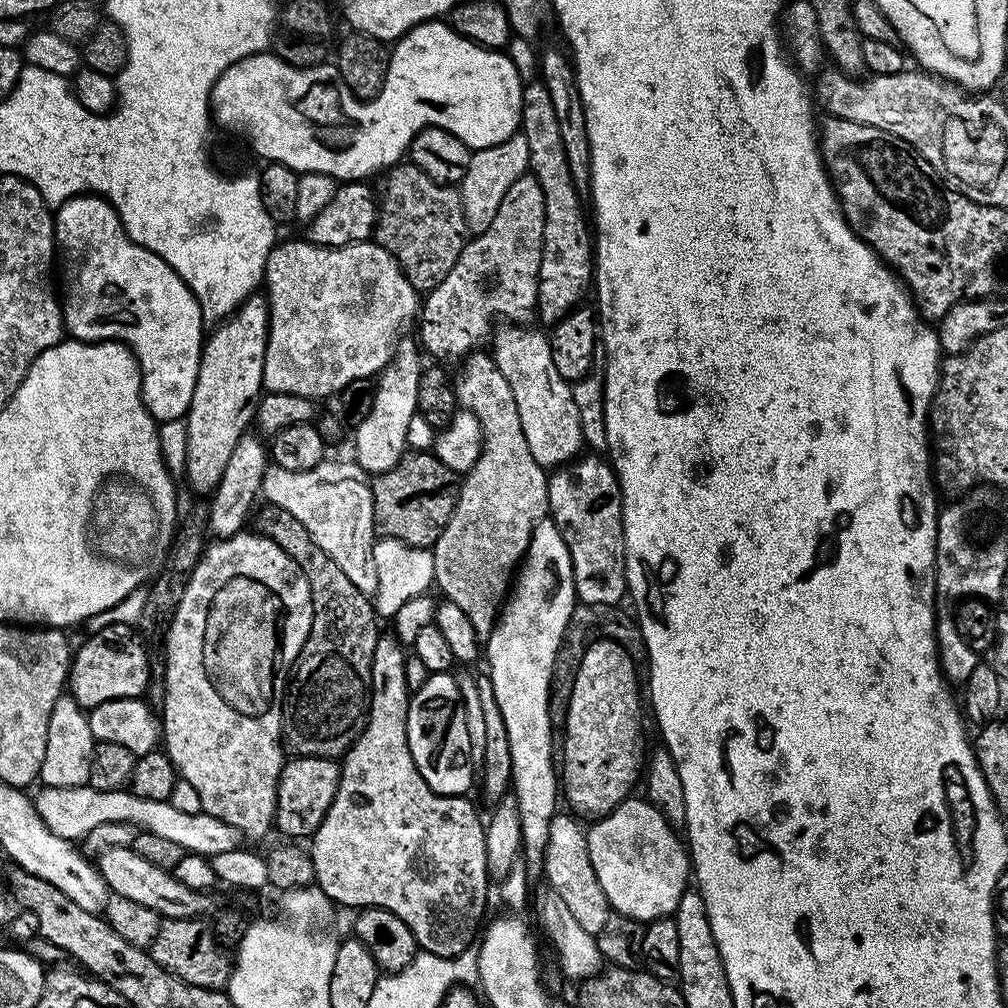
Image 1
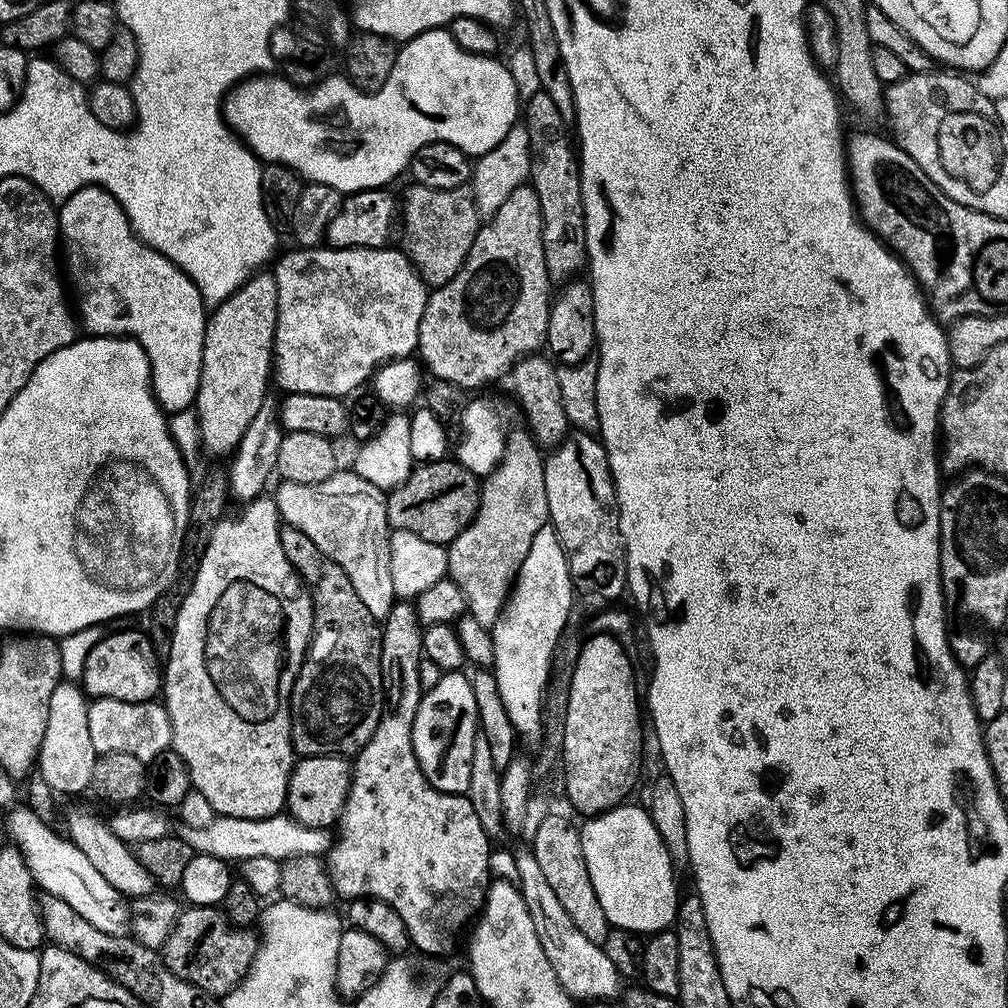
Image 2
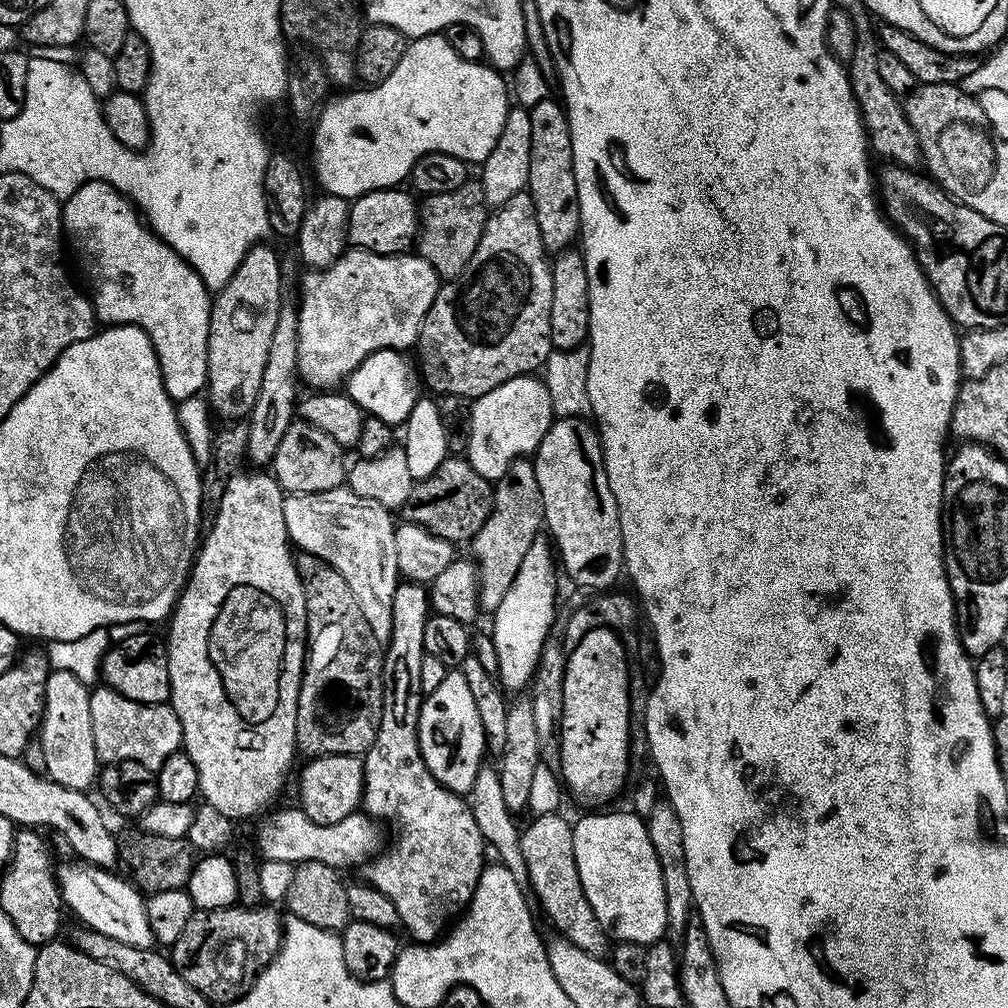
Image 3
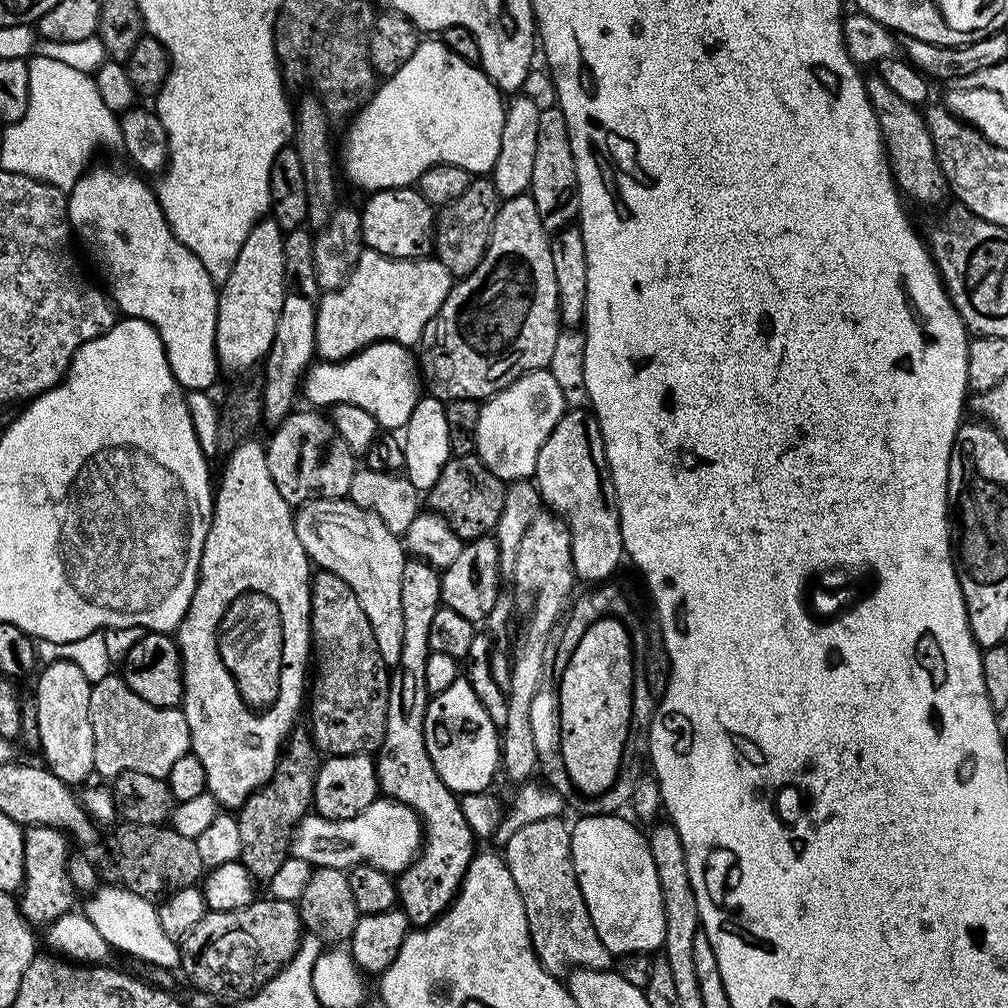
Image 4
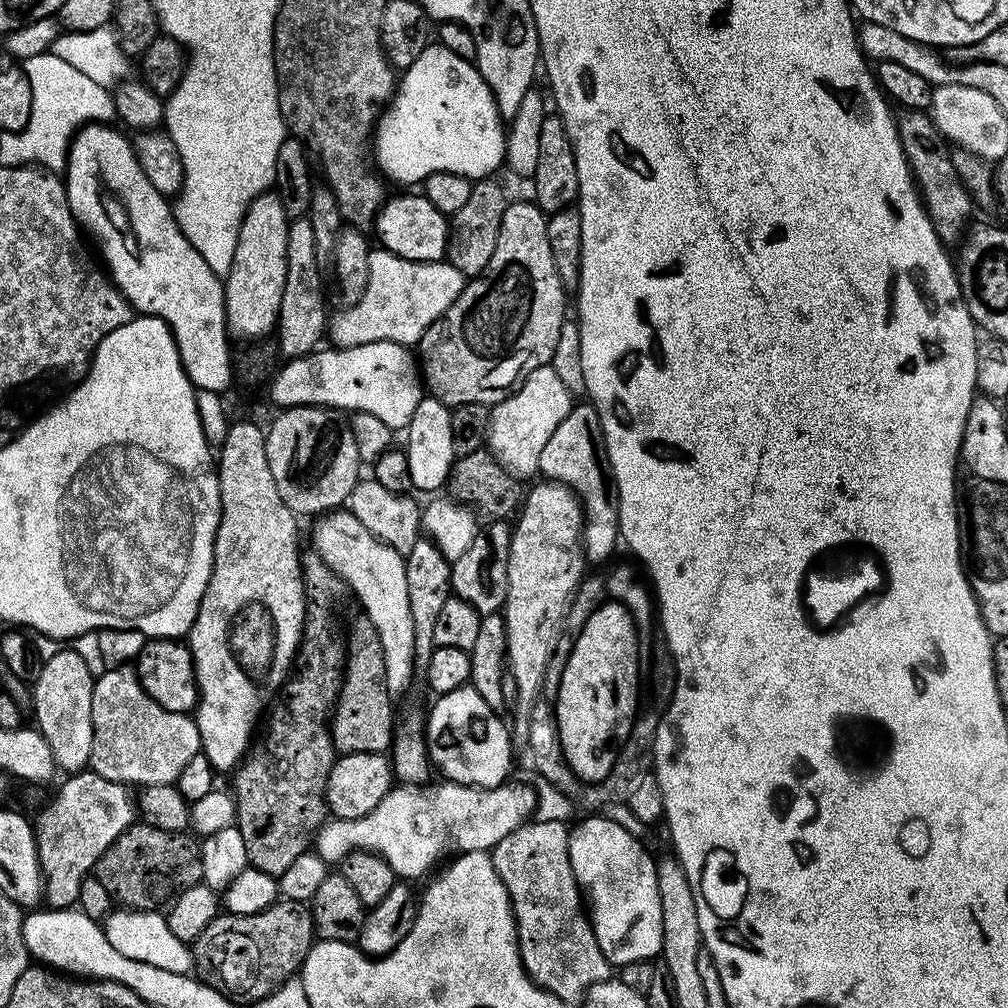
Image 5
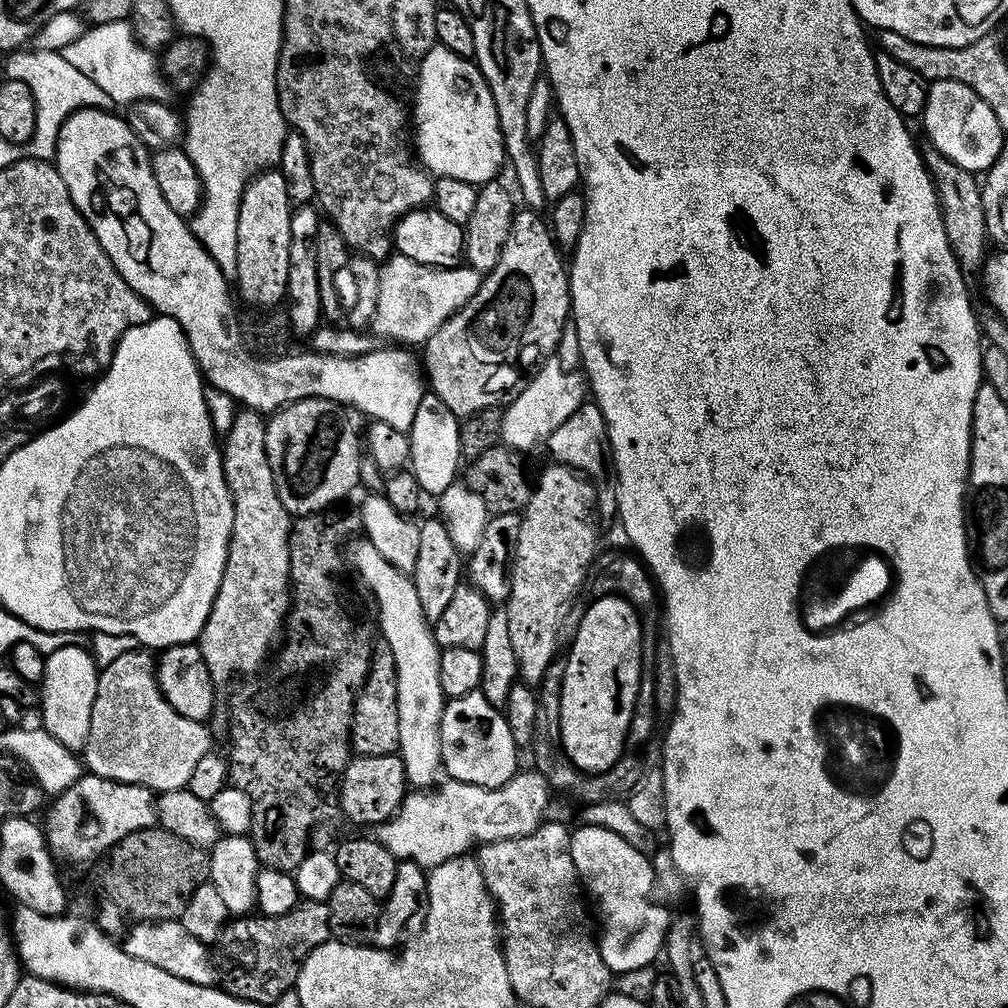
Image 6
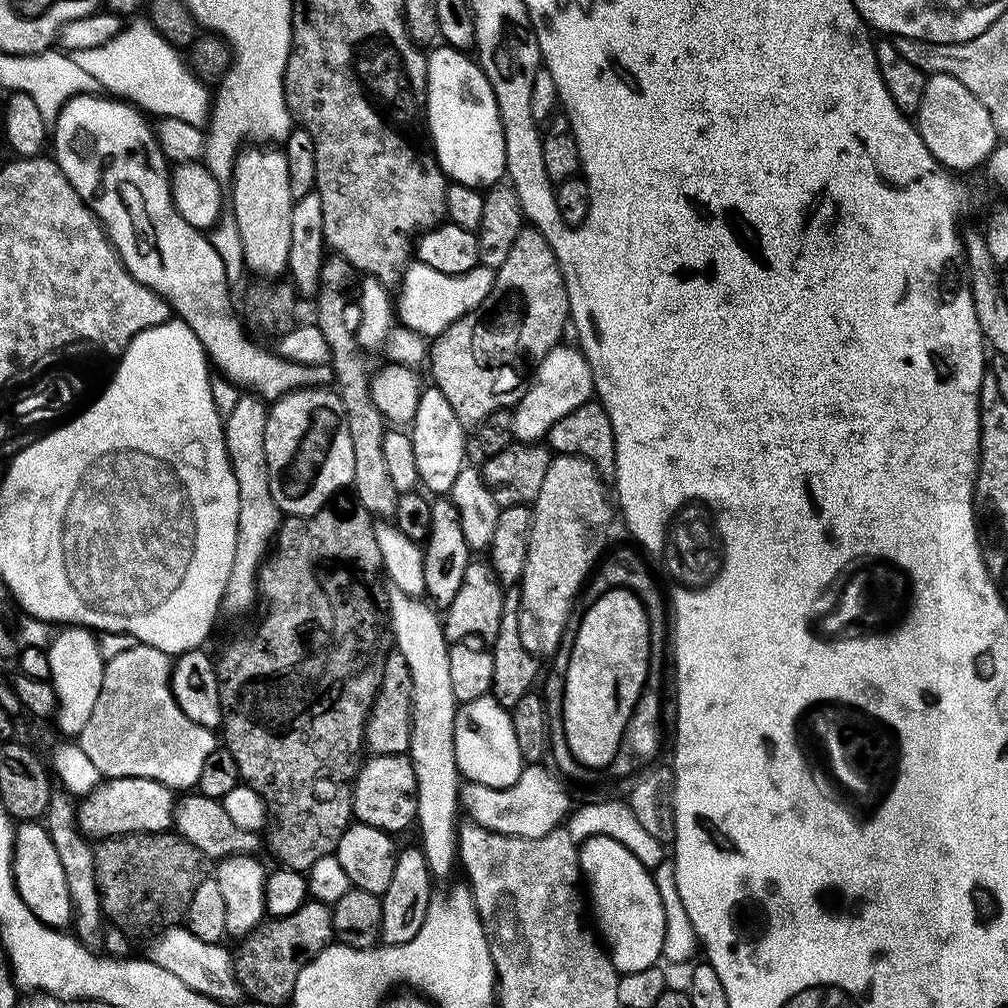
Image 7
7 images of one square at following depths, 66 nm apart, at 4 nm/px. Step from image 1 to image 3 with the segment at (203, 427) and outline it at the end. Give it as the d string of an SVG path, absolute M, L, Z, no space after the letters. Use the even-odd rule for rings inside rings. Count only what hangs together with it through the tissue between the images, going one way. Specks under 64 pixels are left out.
M261 242L249 250L246 258L234 270L234 278L226 282L212 296L210 334L208 335L208 383L206 399L215 415L224 422L240 422L251 412L262 386L262 370L266 370L266 354L270 354L270 341L274 339L274 326L278 326L280 306L285 299L284 276L280 273L280 256Z

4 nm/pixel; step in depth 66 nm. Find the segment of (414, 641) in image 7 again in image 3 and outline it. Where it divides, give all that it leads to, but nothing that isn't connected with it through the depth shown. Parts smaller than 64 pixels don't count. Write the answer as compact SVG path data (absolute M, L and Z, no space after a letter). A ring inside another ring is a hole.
M347 486L325 492L298 492L284 497L288 539L300 552L322 558L354 590L354 598L374 630L374 638L387 642L392 633L394 590L401 579L393 513L382 502L364 498Z

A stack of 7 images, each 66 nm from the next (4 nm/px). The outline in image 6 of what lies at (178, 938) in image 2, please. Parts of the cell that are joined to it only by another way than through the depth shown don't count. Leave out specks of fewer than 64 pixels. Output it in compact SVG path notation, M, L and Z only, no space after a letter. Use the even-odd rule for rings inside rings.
M304 900L292 911L277 916L245 914L233 919L225 923L218 937L220 956L225 960L224 968L222 964L222 987L232 996L243 1000L258 1002L262 1006L275 1005L276 1001L281 1000L287 992L295 989L300 967L310 954L310 950L314 950L319 944L326 943L329 938L328 906L327 903L319 900Z

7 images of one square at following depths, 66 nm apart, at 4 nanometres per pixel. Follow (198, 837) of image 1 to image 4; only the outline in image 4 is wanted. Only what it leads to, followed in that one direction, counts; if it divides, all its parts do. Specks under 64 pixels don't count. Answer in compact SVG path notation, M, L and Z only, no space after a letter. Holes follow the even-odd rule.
M378 798L354 818L331 820L315 814L303 816L292 833L291 855L317 868L350 869L369 864L389 874L408 869L422 852L422 821L413 808L397 800Z

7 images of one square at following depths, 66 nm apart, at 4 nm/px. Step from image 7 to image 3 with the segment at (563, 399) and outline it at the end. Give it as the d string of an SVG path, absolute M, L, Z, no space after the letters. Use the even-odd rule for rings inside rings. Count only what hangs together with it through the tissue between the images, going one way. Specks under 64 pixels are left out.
M532 374L516 376L502 386L494 386L494 390L475 397L471 405L472 429L466 459L482 478L493 482L505 479L517 458L528 458L535 453L554 419L550 390L543 379Z

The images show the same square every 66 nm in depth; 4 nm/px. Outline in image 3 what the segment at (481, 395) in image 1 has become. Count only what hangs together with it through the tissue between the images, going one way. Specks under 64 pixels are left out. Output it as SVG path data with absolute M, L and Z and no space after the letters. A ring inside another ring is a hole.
M517 458L512 463L510 475L495 485L494 507L490 518L486 518L482 530L478 530L478 534L470 542L470 548L472 548L470 556L480 574L480 607L485 613L495 613L502 598L506 598L506 590L510 590L514 582L514 574L518 574L518 566L522 566L522 558L526 558L526 550L530 550L530 546L541 535L543 524L542 494L538 490L538 478L534 474L532 460Z

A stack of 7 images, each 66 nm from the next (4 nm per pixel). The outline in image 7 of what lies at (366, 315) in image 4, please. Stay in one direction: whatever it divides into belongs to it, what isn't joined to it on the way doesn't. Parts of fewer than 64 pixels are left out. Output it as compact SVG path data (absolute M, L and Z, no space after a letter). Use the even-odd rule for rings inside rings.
M419 262L409 263L398 288L400 293L394 296L395 315L401 325L422 337L441 336L455 320L473 312L486 299L492 289L493 275L493 269L483 266L477 266L466 274L451 276Z

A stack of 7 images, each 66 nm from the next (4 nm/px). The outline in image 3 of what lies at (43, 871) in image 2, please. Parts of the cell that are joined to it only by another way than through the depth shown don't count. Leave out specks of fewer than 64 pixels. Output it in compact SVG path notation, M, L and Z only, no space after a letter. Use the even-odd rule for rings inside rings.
M83 862L75 863L64 864L61 868L59 865L55 869L55 878L63 896L63 907L68 912L72 911L84 923L81 925L87 926L93 932L118 938L118 942L126 942L130 946L153 947L152 927L144 909L145 897L127 879L119 880L112 876L116 874L111 871L99 872Z

